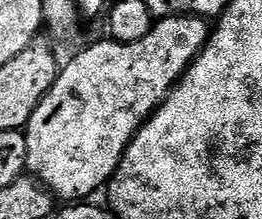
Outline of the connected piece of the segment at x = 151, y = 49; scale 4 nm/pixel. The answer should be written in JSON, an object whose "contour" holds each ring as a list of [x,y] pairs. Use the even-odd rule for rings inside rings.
{"contour":[[[164,17],[155,20],[152,31],[148,35],[144,35],[144,39],[140,39],[140,43],[128,43],[125,45],[113,39],[105,39],[106,41],[98,41],[95,45],[88,46],[83,53],[76,54],[67,65],[65,62],[61,66],[56,83],[48,91],[48,95],[44,95],[44,99],[38,104],[32,116],[30,116],[30,122],[26,124],[24,132],[26,142],[28,143],[28,155],[26,156],[27,170],[37,180],[41,181],[59,202],[82,203],[87,199],[93,198],[90,196],[101,185],[103,188],[114,178],[114,173],[120,167],[120,159],[124,155],[124,151],[132,143],[132,139],[140,131],[142,124],[162,106],[162,100],[174,90],[174,86],[186,74],[186,68],[198,58],[198,53],[206,45],[211,32],[211,26],[201,17]]]}

